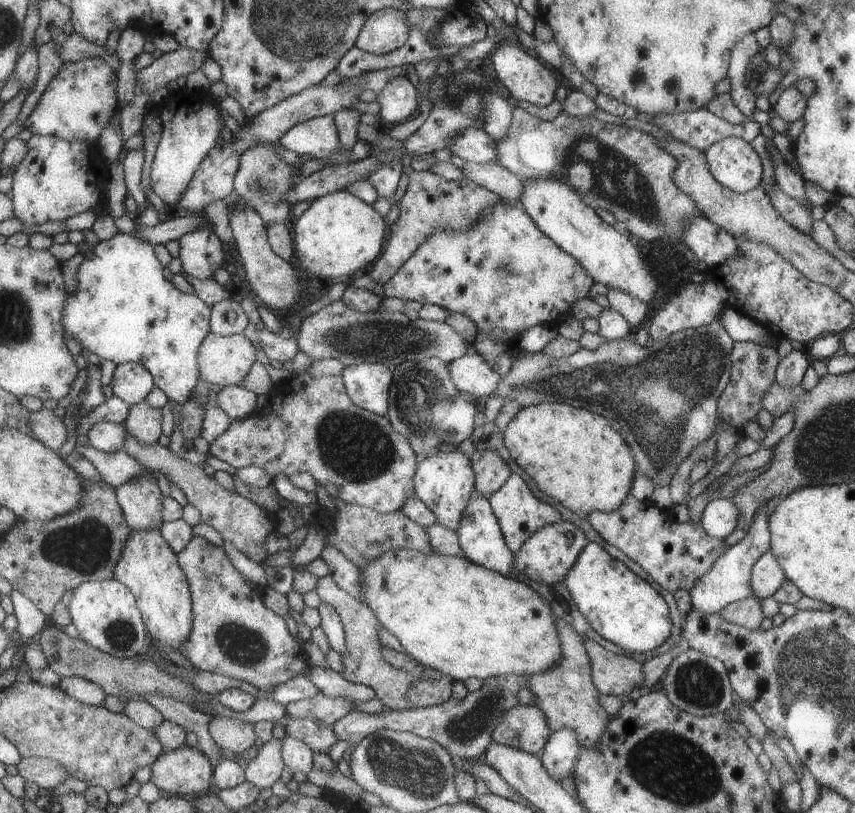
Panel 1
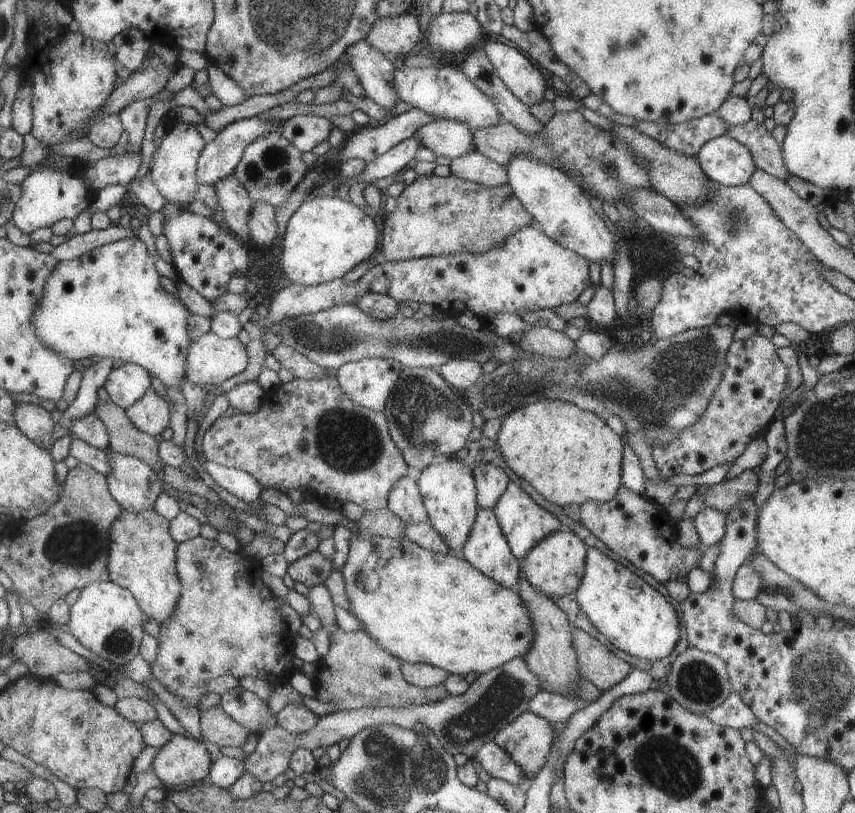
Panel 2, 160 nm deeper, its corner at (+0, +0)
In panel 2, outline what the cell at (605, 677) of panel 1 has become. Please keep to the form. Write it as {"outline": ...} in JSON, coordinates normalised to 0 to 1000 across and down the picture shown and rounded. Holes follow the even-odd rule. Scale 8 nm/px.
{"outline":[[[673,770],[667,772],[667,786],[674,804],[676,831],[695,841],[702,850],[726,839],[739,823],[705,796],[705,791]]]}

